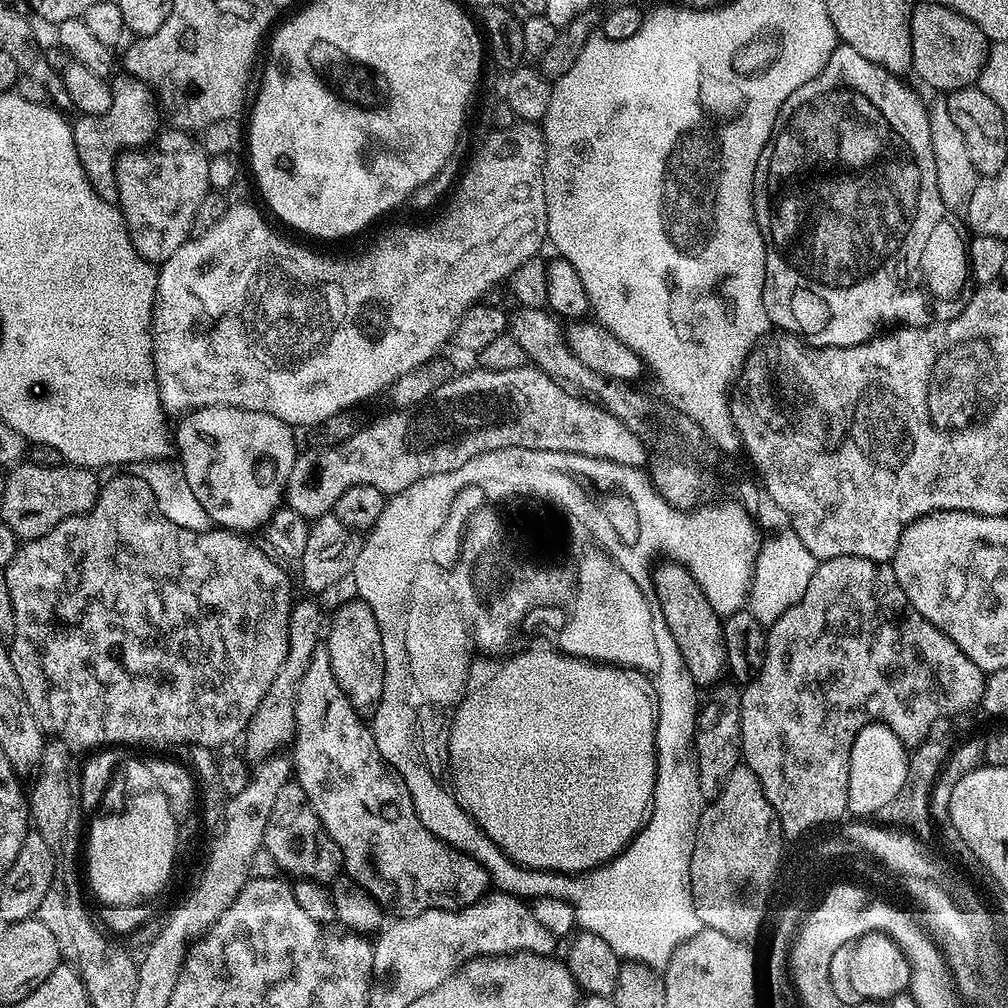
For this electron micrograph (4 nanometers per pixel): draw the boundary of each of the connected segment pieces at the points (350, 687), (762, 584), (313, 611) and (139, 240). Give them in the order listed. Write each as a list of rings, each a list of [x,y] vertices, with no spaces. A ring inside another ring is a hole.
[[[351,599],[330,616],[326,643],[330,654],[330,666],[334,670],[334,678],[338,678],[338,686],[342,686],[346,698],[350,698],[356,712],[371,714],[376,711],[382,698],[385,649],[382,646],[378,622],[374,618],[374,610],[366,606],[362,599]]]
[[[791,530],[777,531],[769,535],[760,545],[756,553],[756,568],[752,571],[752,586],[748,589],[747,611],[758,618],[758,622],[770,626],[782,618],[782,614],[802,594],[806,594],[806,586],[810,586],[810,578],[814,578],[817,558],[806,550],[802,538],[798,538]],[[769,538],[769,540],[768,540]]]
[[[297,599],[292,605],[292,613],[288,615],[288,649],[282,666],[278,666],[278,675],[270,682],[270,690],[262,698],[258,710],[248,723],[243,733],[243,755],[249,761],[259,762],[268,759],[282,750],[286,744],[291,745],[296,738],[296,691],[302,682],[302,674],[306,674],[306,666],[310,666],[310,658],[314,650],[322,643],[322,633],[326,628],[326,616],[312,600]]]
[[[184,130],[161,131],[143,150],[120,153],[116,159],[116,177],[120,213],[128,227],[134,250],[144,260],[163,262],[192,236],[194,213],[210,191],[210,159],[201,141]]]

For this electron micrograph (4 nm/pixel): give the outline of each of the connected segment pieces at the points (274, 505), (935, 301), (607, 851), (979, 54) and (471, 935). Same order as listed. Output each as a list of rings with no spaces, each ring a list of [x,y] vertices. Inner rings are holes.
[[[215,404],[213,408],[194,408],[185,411],[181,416],[184,417],[181,418],[180,425],[177,428],[175,425],[174,428],[174,448],[178,456],[180,452],[178,464],[183,471],[186,482],[190,482],[190,489],[209,515],[211,523],[221,529],[235,530],[241,534],[248,534],[248,531],[257,525],[258,528],[277,508],[281,507],[284,488],[288,484],[290,470],[298,455],[298,443],[293,436],[293,429],[286,422],[282,422],[265,412],[251,412],[245,408],[227,408],[225,404]]]
[[[847,46],[836,47],[817,76],[810,78],[806,86],[798,86],[798,90],[788,93],[776,119],[776,130],[770,144],[766,168],[767,164],[768,192],[772,195],[772,221],[768,228],[766,224],[770,239],[764,246],[764,305],[769,321],[777,329],[795,334],[818,348],[845,348],[865,344],[885,326],[926,328],[929,324],[945,324],[958,315],[961,305],[952,304],[952,299],[963,290],[964,283],[969,283],[970,280],[968,250],[965,237],[960,237],[954,222],[956,220],[950,215],[948,206],[939,193],[928,107],[920,100],[917,89],[912,84],[908,85],[904,78],[895,72],[887,72],[880,64],[862,58],[858,50]]]
[[[557,653],[527,654],[517,659],[516,664],[508,664],[480,696],[472,696],[468,704],[455,705],[453,712],[456,713],[451,713],[448,730],[451,791],[462,810],[466,810],[472,821],[517,864],[557,874],[583,874],[620,855],[628,847],[629,840],[644,827],[656,785],[656,706],[645,673],[609,663],[580,664],[561,659]]]
[[[934,2],[917,3],[910,18],[910,46],[912,47],[911,71],[916,72],[915,79],[922,83],[930,83],[941,92],[951,94],[960,88],[971,88],[979,81],[980,72],[988,60],[990,41],[984,32],[974,22],[965,24],[950,24],[950,14],[946,6],[938,6]]]
[[[499,890],[489,891],[468,908],[430,908],[401,920],[404,920],[401,924],[385,927],[375,937],[374,951],[376,960],[390,958],[390,962],[410,962],[406,964],[406,976],[408,982],[412,982],[412,992],[437,988],[477,958],[510,956],[518,952],[552,956],[558,944],[557,937],[534,918],[531,907],[521,897]]]

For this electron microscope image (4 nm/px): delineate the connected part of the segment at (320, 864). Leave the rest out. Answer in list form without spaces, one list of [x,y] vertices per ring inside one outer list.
[[[295,782],[282,786],[278,798],[274,798],[274,806],[266,822],[262,848],[265,853],[268,851],[272,855],[273,862],[282,871],[289,872],[292,878],[317,880],[319,884],[327,885],[342,872],[340,848],[322,826],[302,786]]]

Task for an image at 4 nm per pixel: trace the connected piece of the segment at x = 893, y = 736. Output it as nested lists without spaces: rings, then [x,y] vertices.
[[[879,722],[875,724],[867,724],[860,731],[858,738],[852,747],[850,754],[850,778],[848,779],[848,812],[856,818],[872,818],[882,810],[882,806],[886,806],[886,802],[890,802],[890,798],[894,798],[894,794],[898,794],[898,790],[902,790],[902,782],[906,782],[906,770],[908,769],[908,758],[910,752],[906,747],[900,735],[887,724]]]

